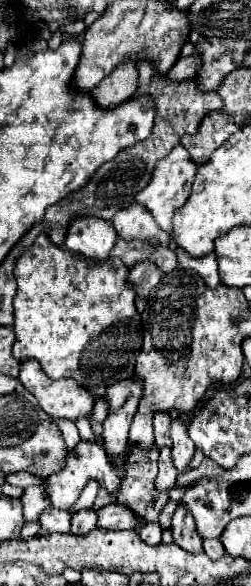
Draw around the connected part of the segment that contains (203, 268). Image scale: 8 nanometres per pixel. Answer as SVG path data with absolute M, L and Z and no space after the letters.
M175 249L175 253L177 253L179 265L183 269L197 271L209 287L217 287L219 285L219 271L217 271L215 253L209 253L207 257L187 257L187 253L183 253L181 249Z

